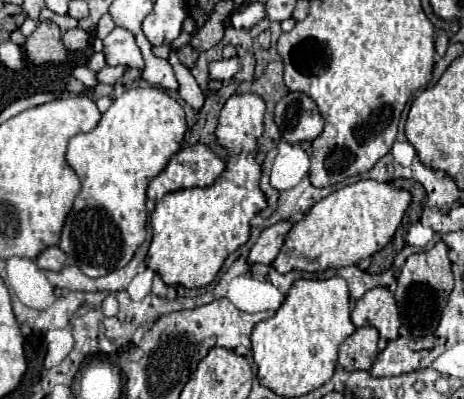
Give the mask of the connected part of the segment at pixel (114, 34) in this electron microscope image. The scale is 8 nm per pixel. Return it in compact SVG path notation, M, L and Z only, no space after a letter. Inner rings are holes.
M114 28L104 38L104 54L106 54L106 64L110 66L124 64L128 68L144 70L144 58L140 54L140 48L136 46L134 36L124 28Z

